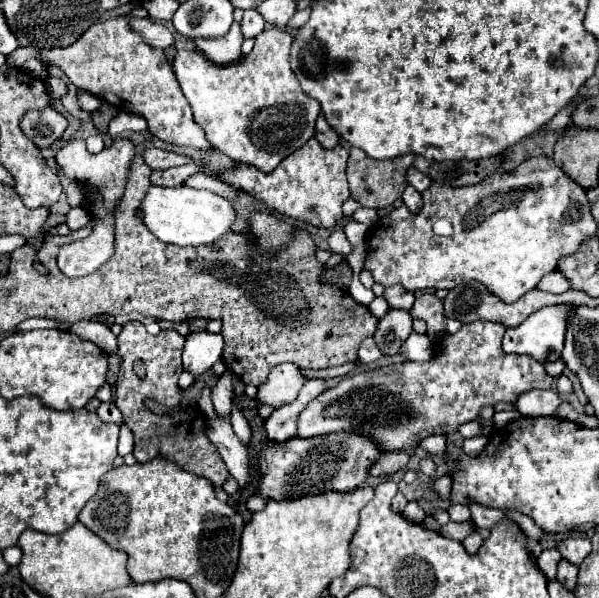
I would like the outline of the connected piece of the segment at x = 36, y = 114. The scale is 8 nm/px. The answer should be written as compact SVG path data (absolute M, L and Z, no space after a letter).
M46 107L40 111L34 109L34 111L22 115L22 131L40 149L52 147L62 137L66 125L68 125L68 121L52 107Z

